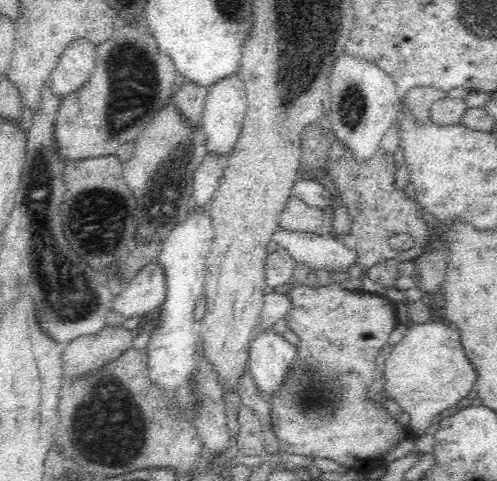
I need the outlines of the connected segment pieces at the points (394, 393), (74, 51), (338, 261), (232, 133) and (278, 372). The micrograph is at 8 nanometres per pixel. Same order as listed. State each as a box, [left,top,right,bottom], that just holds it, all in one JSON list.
[[382,321,476,435],[48,39,96,99],[271,228,356,272],[201,73,247,157],[246,329,296,399]]

